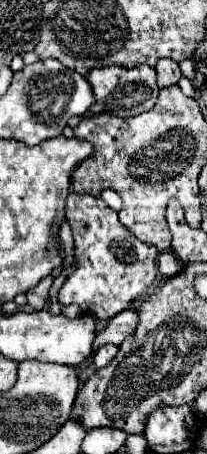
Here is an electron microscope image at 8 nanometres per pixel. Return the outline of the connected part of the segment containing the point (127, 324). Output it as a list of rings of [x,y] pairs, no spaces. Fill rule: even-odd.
[[[126,309],[122,313],[118,313],[116,317],[112,317],[106,325],[106,329],[102,329],[96,339],[94,339],[94,351],[98,351],[102,345],[106,343],[114,343],[120,345],[130,333],[134,333],[134,321],[136,321],[136,311]]]

